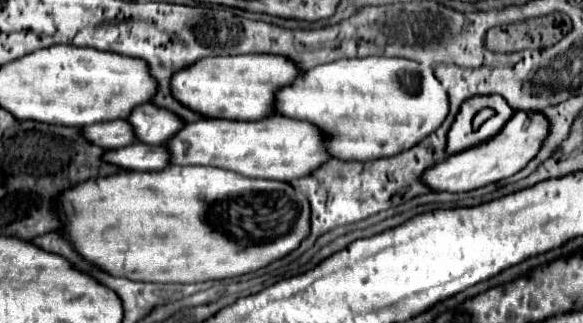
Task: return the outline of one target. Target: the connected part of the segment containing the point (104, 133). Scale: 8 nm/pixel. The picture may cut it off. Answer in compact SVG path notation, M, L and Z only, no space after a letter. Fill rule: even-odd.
M127 120L101 122L101 124L93 124L93 126L85 126L85 128L81 128L81 134L91 144L101 146L105 150L123 148L123 146L129 146L135 142L135 134L133 134Z

